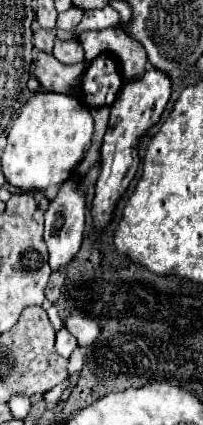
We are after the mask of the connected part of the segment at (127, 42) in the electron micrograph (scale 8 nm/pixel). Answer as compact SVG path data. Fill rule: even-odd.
M110 27L102 31L82 31L78 35L86 51L86 61L96 59L100 53L114 53L122 65L124 79L140 77L146 71L146 51L144 47L132 39L122 27Z

